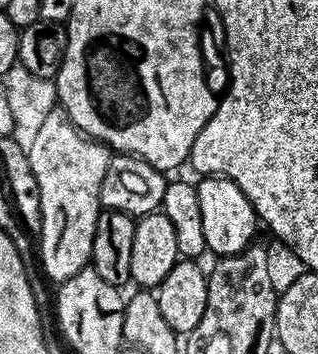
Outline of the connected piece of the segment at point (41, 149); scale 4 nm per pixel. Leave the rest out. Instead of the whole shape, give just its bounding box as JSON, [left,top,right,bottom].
[28,111,111,282]

